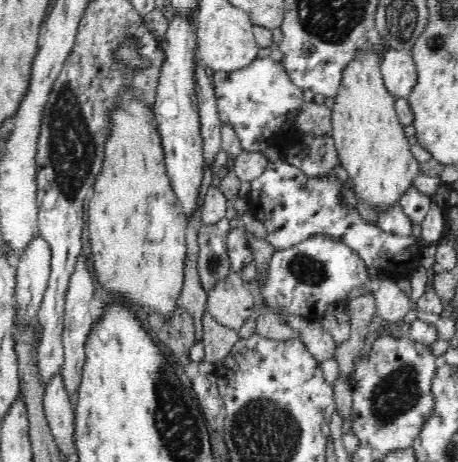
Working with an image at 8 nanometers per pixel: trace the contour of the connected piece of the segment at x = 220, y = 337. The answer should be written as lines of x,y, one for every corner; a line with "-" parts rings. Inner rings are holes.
207,309
202,316
202,325
205,360
215,364
217,360
224,359
224,356
228,355
231,347
239,339
238,331
218,323
210,317

